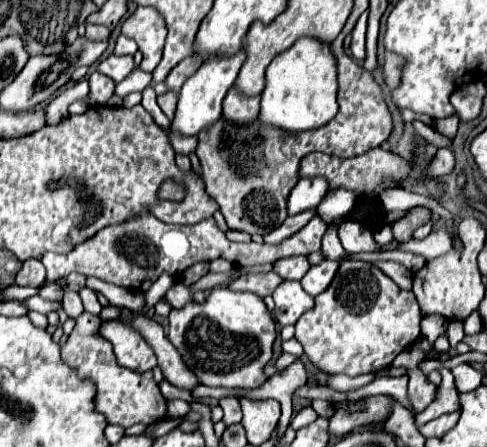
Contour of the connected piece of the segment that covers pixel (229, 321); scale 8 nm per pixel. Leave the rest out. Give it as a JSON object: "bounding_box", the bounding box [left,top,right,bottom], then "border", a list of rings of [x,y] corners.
{"bounding_box":[168,286,276,388],"border":[[[218,286],[202,304],[190,302],[184,308],[172,310],[168,320],[170,342],[202,384],[256,388],[266,380],[264,366],[272,358],[276,322],[260,296],[252,292],[232,292]]]}

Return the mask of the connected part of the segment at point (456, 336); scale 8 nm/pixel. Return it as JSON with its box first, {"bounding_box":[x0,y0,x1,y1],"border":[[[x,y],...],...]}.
{"bounding_box":[446,321,465,348],"border":[[[450,321],[450,323],[448,323],[446,333],[450,346],[452,348],[456,348],[458,343],[460,343],[465,336],[463,322]]]}

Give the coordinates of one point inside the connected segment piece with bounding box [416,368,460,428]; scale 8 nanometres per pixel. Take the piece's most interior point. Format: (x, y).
(449, 401)

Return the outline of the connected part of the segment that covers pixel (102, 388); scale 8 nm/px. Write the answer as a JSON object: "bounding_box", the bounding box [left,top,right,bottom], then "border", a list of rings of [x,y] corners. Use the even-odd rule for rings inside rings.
{"bounding_box":[62,312,166,426],"border":[[[82,312],[82,316],[76,318],[76,326],[72,334],[68,336],[66,344],[62,344],[62,360],[70,368],[76,370],[76,374],[82,380],[92,380],[98,386],[96,392],[96,410],[106,416],[110,424],[118,426],[132,426],[132,424],[154,424],[166,416],[166,398],[160,394],[158,384],[152,378],[152,372],[134,372],[130,368],[122,368],[116,362],[116,356],[112,352],[112,344],[100,336],[100,318]],[[78,338],[78,340],[76,340]],[[76,350],[90,350],[90,352],[76,352]]]}

